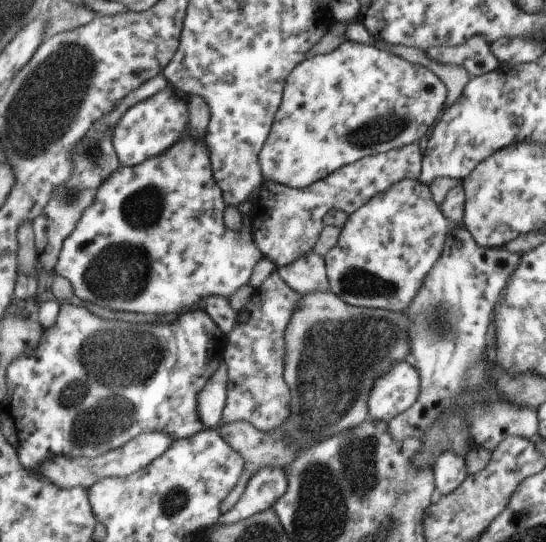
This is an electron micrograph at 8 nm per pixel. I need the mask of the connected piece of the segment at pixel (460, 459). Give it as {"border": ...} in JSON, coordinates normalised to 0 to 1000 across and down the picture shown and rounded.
{"border":[[[828,832],[806,836],[791,862],[800,913],[815,913],[835,904],[859,876],[852,843]]]}

